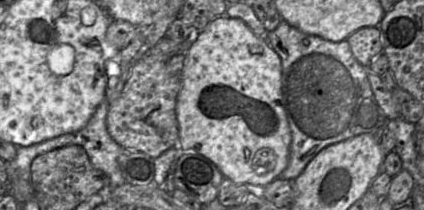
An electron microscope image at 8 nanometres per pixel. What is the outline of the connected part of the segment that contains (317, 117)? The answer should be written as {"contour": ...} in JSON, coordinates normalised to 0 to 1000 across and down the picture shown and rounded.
{"contour":[[[663,95],[646,143],[632,148],[630,195],[663,286],[667,490],[686,624],[682,771],[656,848],[693,857],[762,705],[847,638],[882,629],[913,586],[875,429],[868,333],[840,286],[816,186],[800,200],[767,190],[710,152]]]}

